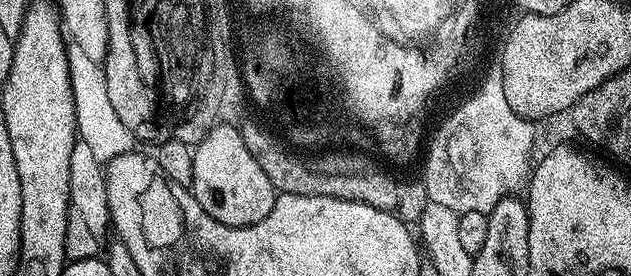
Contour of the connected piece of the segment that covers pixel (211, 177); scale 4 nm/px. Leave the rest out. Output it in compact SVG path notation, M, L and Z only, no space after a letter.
M226 123L214 127L202 142L199 142L193 149L194 159L194 179L191 192L197 198L202 207L219 223L230 225L231 227L243 227L244 225L257 225L271 211L277 203L279 190L271 183L267 177L267 171L259 165L253 152L249 149L249 144L245 142L244 132L240 128L236 129L233 123Z

